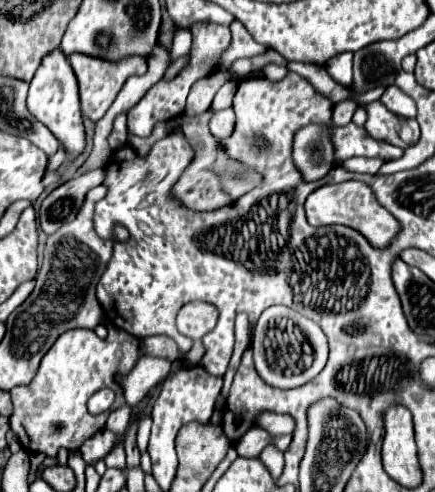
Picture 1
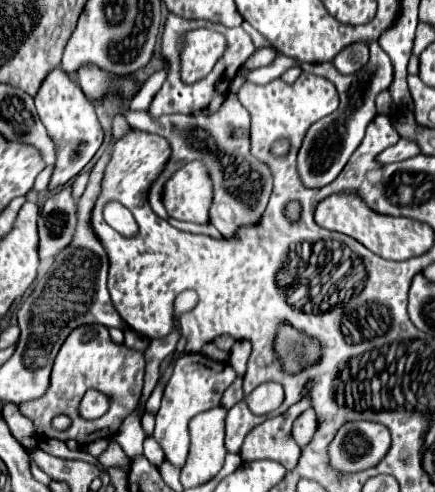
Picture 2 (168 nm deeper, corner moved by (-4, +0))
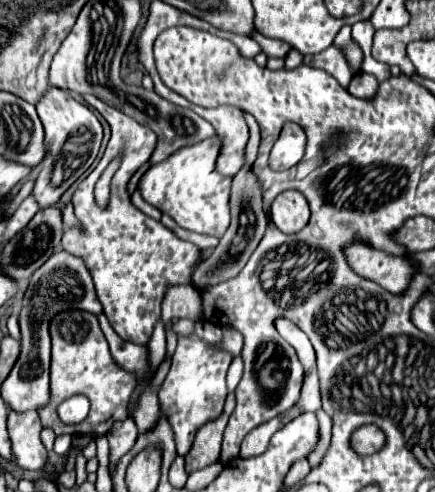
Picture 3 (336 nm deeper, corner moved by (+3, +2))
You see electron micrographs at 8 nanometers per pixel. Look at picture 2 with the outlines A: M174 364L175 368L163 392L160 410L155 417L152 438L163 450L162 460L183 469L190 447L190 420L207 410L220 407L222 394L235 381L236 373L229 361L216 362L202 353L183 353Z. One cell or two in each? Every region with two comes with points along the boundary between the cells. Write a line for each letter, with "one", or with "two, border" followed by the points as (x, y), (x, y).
A: one

